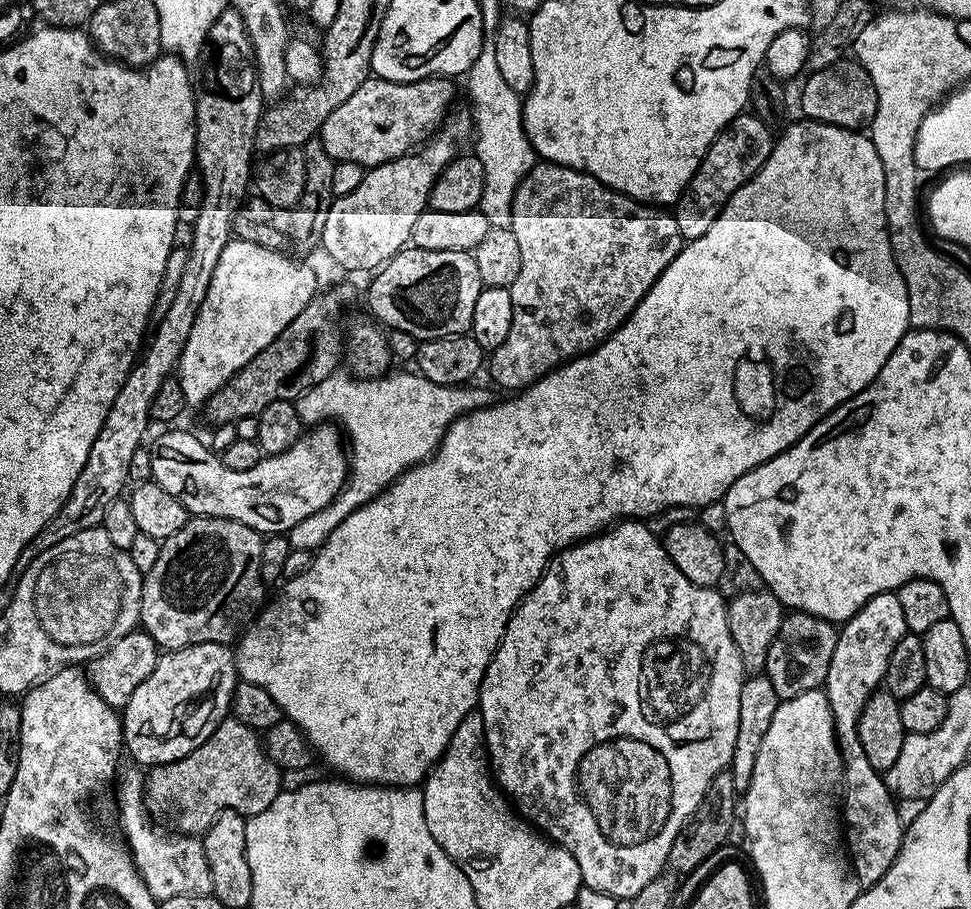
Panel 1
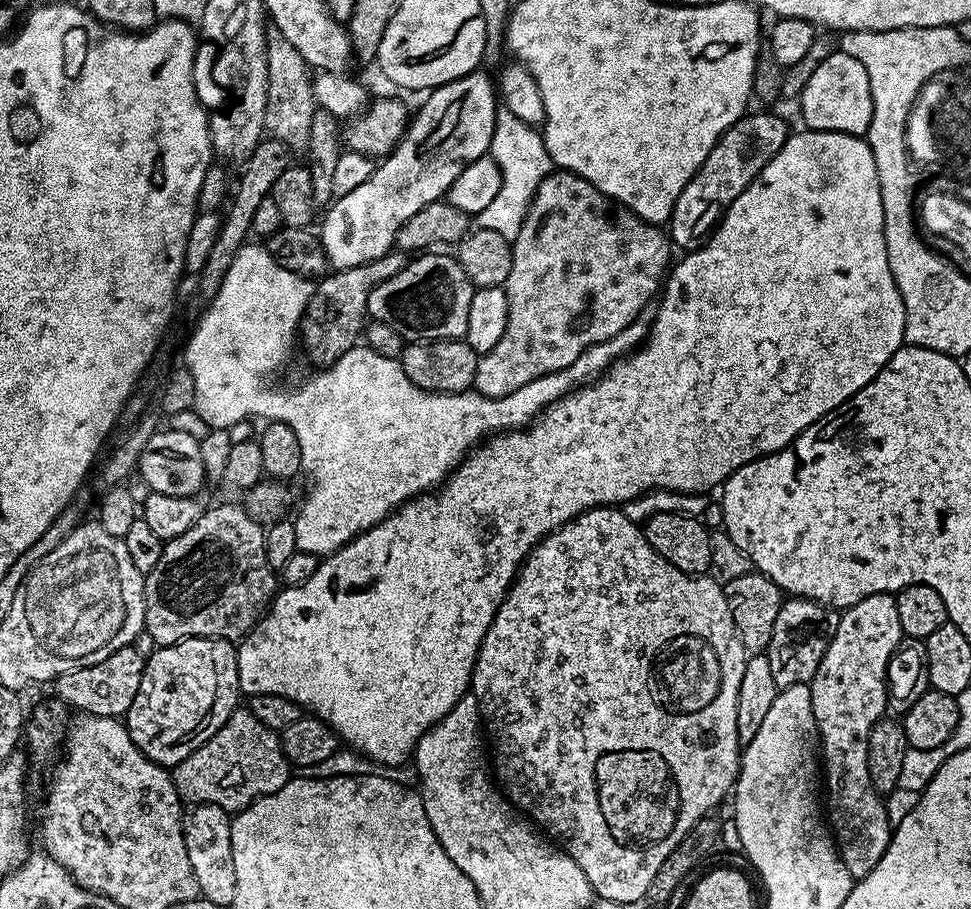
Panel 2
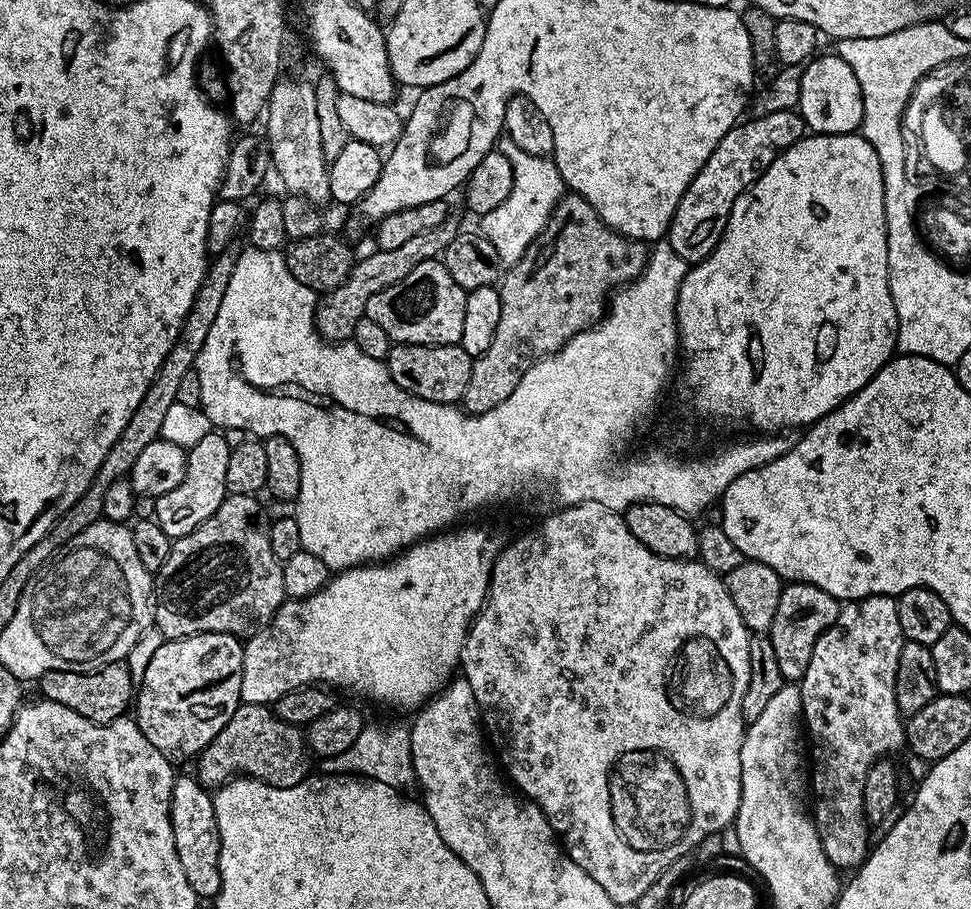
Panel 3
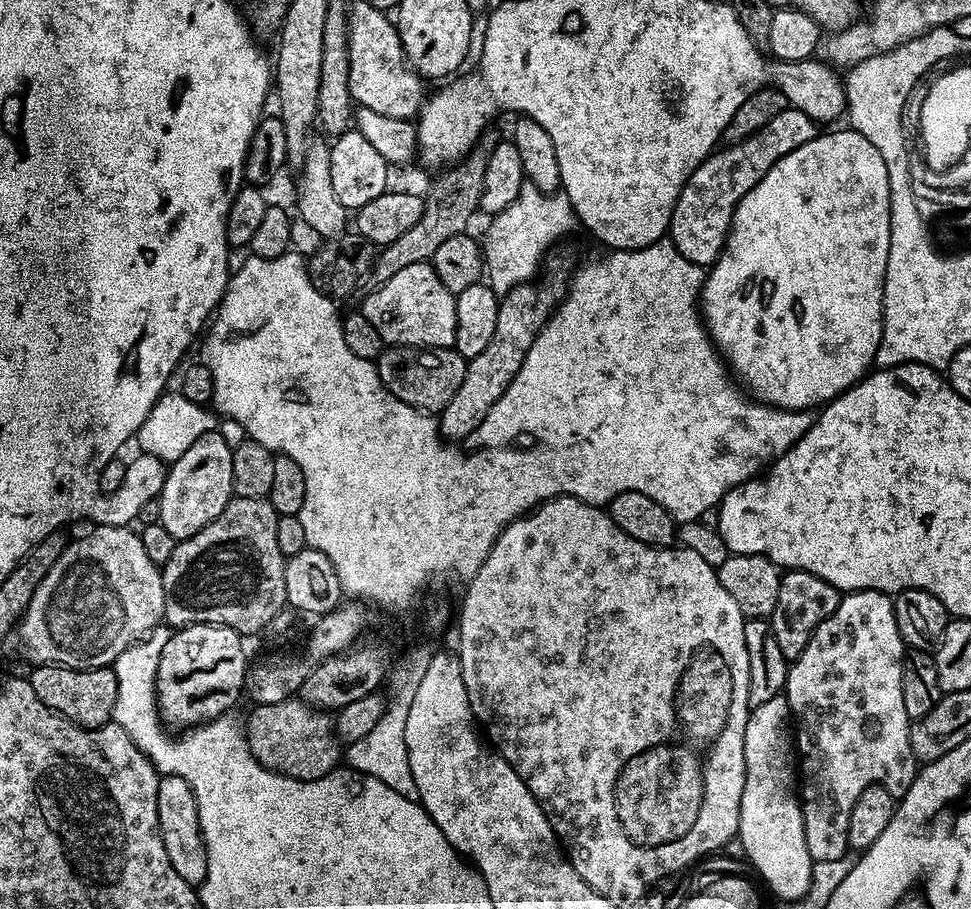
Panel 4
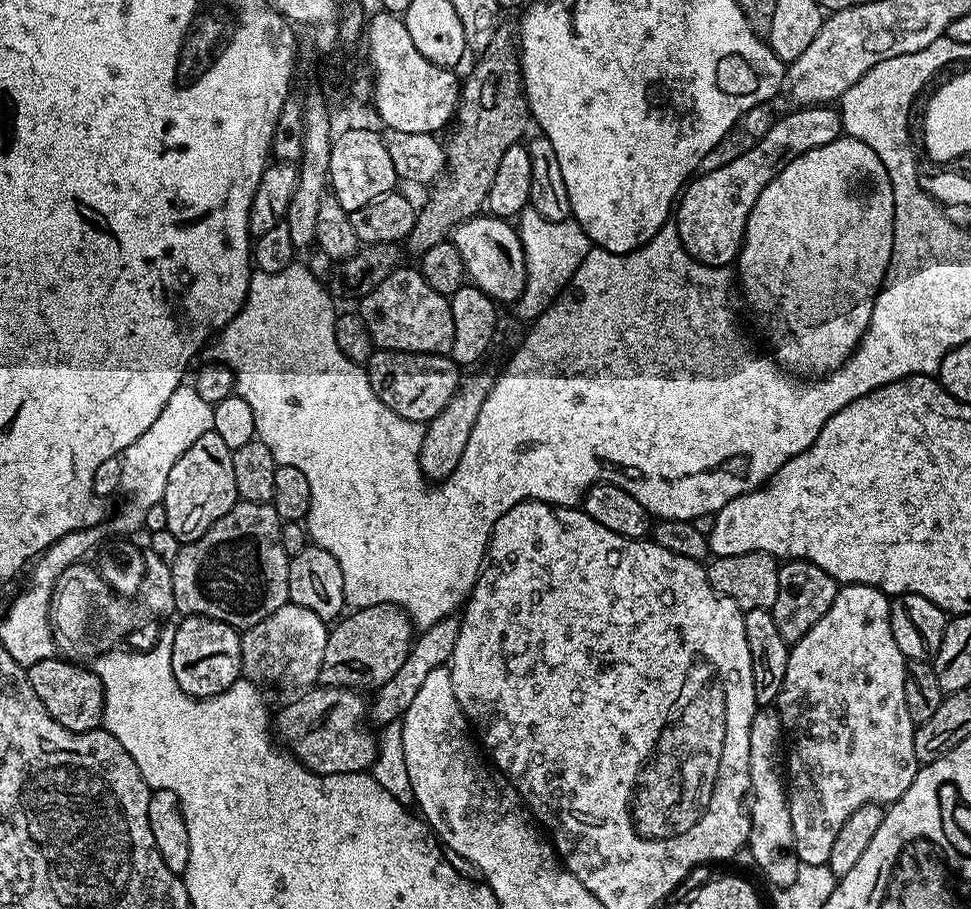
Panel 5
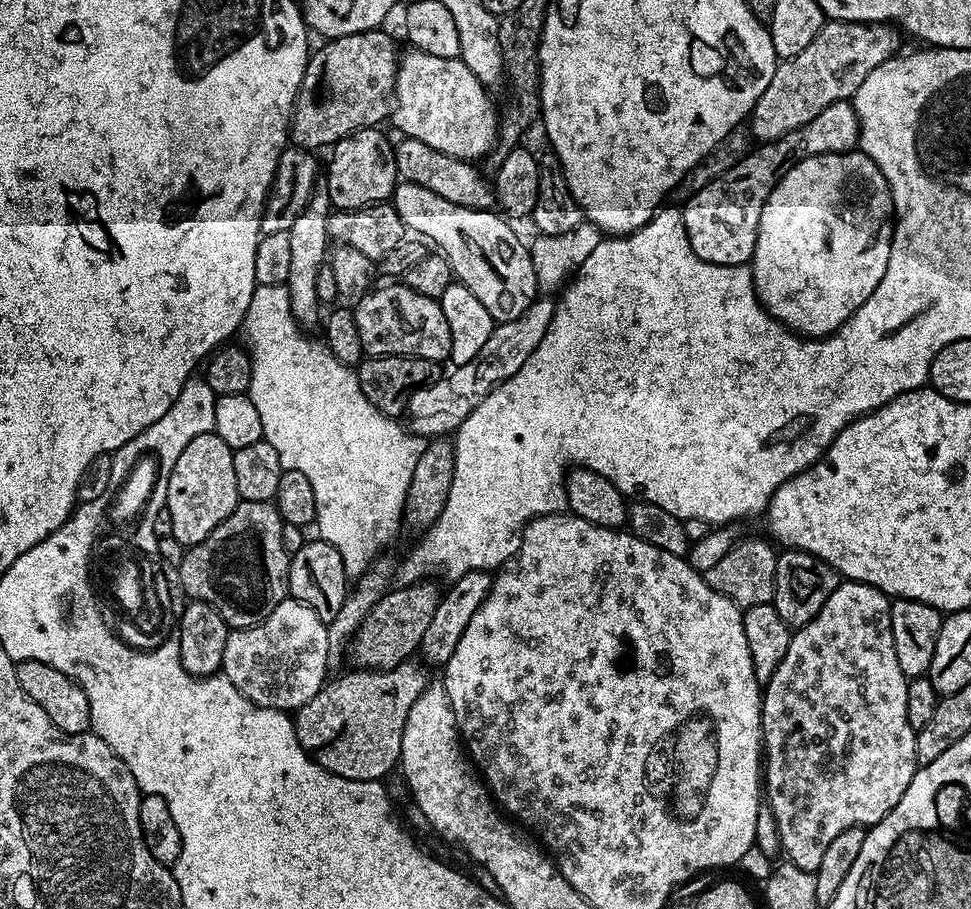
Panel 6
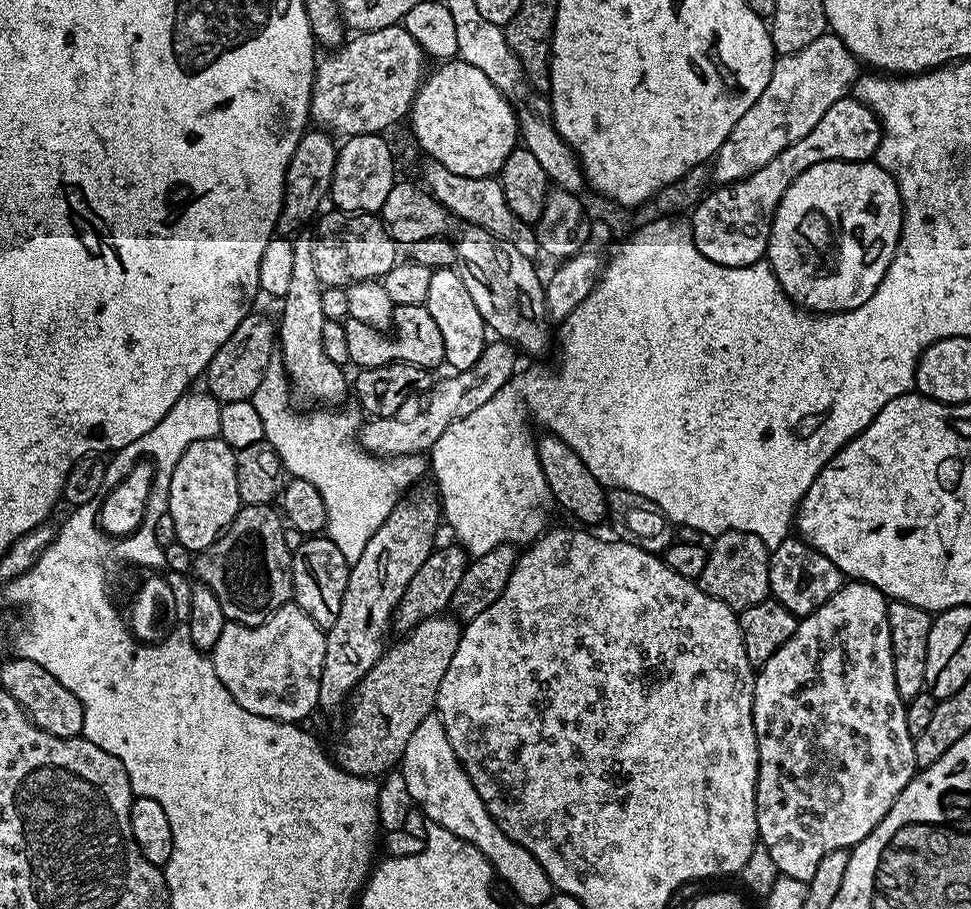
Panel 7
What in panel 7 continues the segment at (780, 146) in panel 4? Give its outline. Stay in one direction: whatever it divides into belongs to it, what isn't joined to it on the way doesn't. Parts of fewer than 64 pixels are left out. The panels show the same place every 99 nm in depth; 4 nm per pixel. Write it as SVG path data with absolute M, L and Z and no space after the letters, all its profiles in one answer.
M854 98L834 102L834 106L830 106L822 118L818 118L818 126L814 126L806 138L798 138L798 142L786 146L786 150L770 158L762 170L750 174L744 180L713 187L713 192L709 191L691 209L692 237L698 250L710 258L710 262L731 268L745 268L761 263L768 250L770 226L776 207L782 194L786 194L790 182L794 182L798 174L810 170L810 166L818 166L818 162L871 161L880 145L881 135L880 120L865 104Z

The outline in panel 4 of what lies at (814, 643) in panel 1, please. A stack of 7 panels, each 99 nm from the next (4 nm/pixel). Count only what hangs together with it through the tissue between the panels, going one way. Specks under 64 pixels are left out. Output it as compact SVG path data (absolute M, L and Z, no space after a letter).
M788 570L781 575L778 602L772 611L770 623L774 642L778 642L778 647L788 661L796 660L802 654L802 650L806 650L806 642L810 642L814 630L818 630L818 626L826 622L826 618L830 618L834 610L838 610L841 599L840 589L830 586L830 582L814 574Z

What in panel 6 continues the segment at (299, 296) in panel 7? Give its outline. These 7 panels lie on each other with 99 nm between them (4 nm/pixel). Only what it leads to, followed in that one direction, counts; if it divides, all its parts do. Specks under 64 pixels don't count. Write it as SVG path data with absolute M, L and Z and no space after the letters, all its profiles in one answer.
M317 183L315 190L312 191L310 202L306 202L306 210L298 214L294 226L290 226L287 233L290 238L290 274L286 287L290 294L290 310L297 324L304 330L309 330L308 328L314 327L315 324L317 327L322 320L322 305L314 285L318 279L318 270L322 270L322 266L329 259L328 218L333 211L327 183Z

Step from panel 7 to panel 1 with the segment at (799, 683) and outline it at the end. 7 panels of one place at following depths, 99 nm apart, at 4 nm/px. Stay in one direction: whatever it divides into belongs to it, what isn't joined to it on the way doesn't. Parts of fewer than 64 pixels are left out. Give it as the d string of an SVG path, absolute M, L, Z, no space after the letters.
M883 592L870 598L870 602L866 602L858 614L845 620L839 629L834 658L830 658L830 670L822 685L830 702L840 757L844 759L842 840L861 889L874 886L882 874L894 866L904 841L906 824L900 821L897 797L888 789L885 777L870 766L870 758L866 758L866 750L862 750L862 742L858 742L858 718L862 706L866 706L869 698L883 685L890 654L907 631L906 618L902 618L902 606L895 592Z

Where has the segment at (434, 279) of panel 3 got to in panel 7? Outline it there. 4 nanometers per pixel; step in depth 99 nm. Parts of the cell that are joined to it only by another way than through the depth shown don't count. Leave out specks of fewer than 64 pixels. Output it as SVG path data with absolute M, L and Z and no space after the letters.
M423 304L418 306L395 305L391 334L353 319L343 321L343 326L346 330L346 351L350 354L351 363L356 364L357 369L402 363L435 370L436 367L444 364L446 346L442 342L442 334Z

